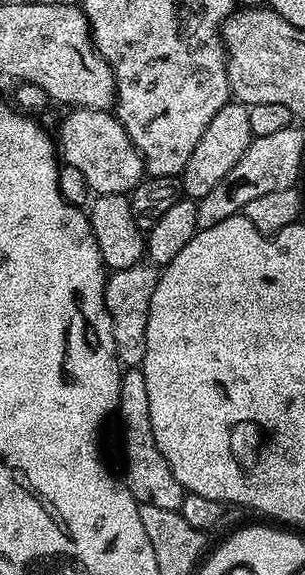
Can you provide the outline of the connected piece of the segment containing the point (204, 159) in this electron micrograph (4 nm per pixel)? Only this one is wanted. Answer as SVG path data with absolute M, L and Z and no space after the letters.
M230 100L224 107L220 107L220 111L216 111L212 123L204 127L204 135L200 135L196 147L192 147L192 155L188 155L188 163L180 175L181 192L190 199L208 195L208 191L212 191L212 187L216 187L216 183L220 183L220 179L224 179L224 175L228 175L228 171L236 167L240 155L248 151L253 140L247 106Z

